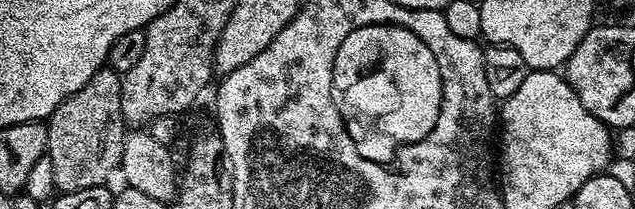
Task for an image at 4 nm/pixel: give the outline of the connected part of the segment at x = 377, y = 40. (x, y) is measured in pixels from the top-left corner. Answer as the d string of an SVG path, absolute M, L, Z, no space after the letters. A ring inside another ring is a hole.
M364 22L358 32L354 32L342 46L338 54L336 64L336 78L340 86L344 84L344 72L358 72L359 68L366 68L374 56L380 54L385 56L386 66L394 68L394 76L398 74L398 82L406 82L406 98L410 104L402 106L398 114L398 136L400 138L418 138L432 126L436 118L436 106L438 106L438 72L436 64L430 56L430 52L418 42L418 32L408 28L404 22ZM362 28L374 28L374 30L362 30ZM376 28L398 28L398 30L376 30ZM400 116L412 116L412 118L400 118Z

